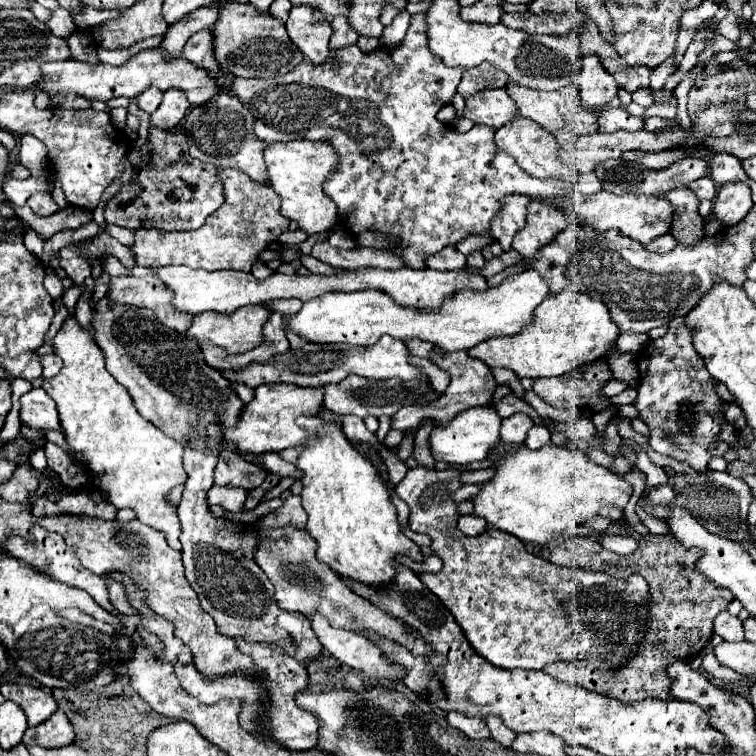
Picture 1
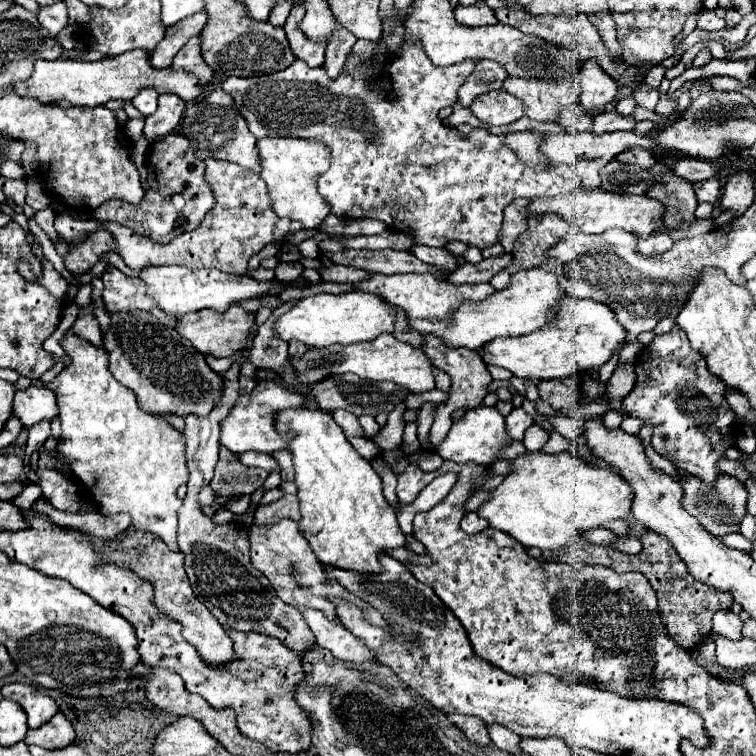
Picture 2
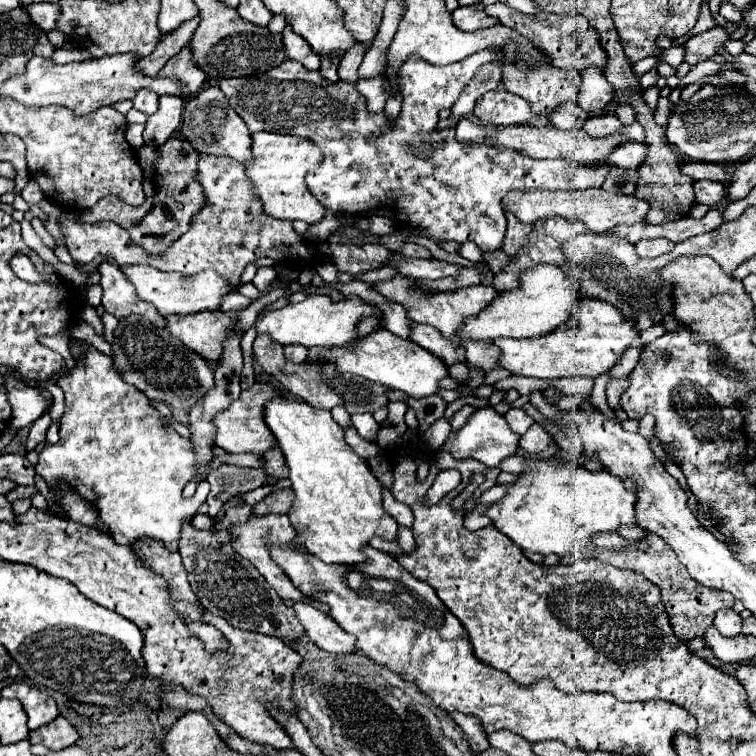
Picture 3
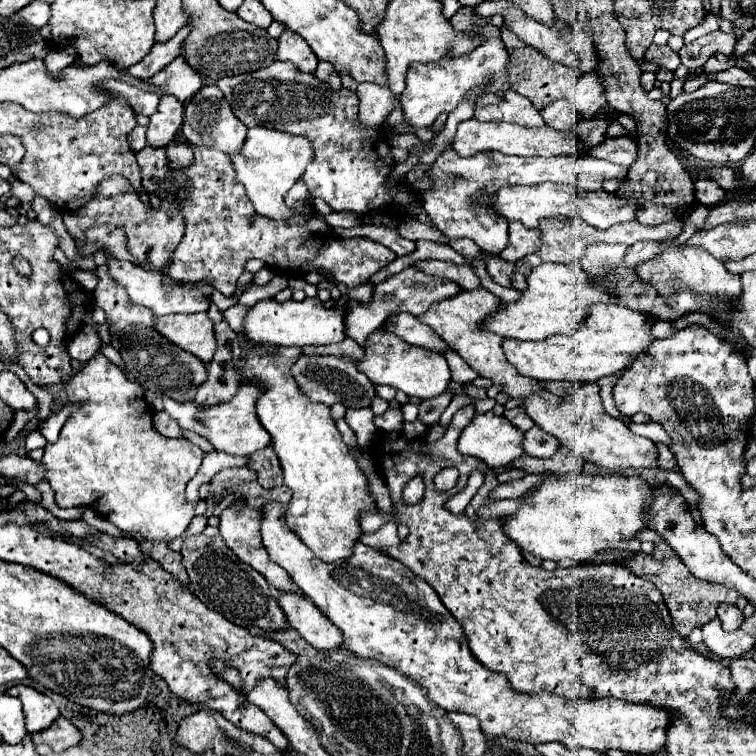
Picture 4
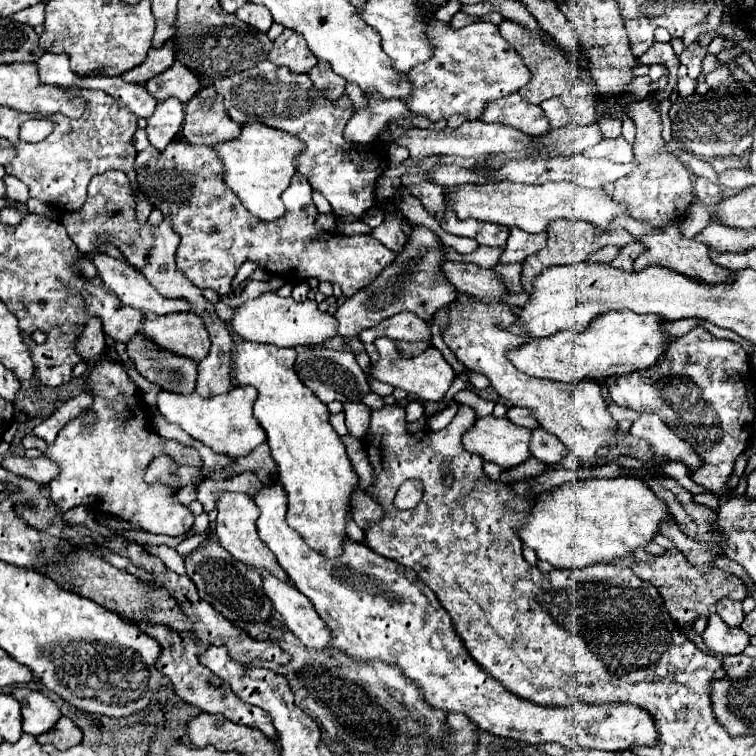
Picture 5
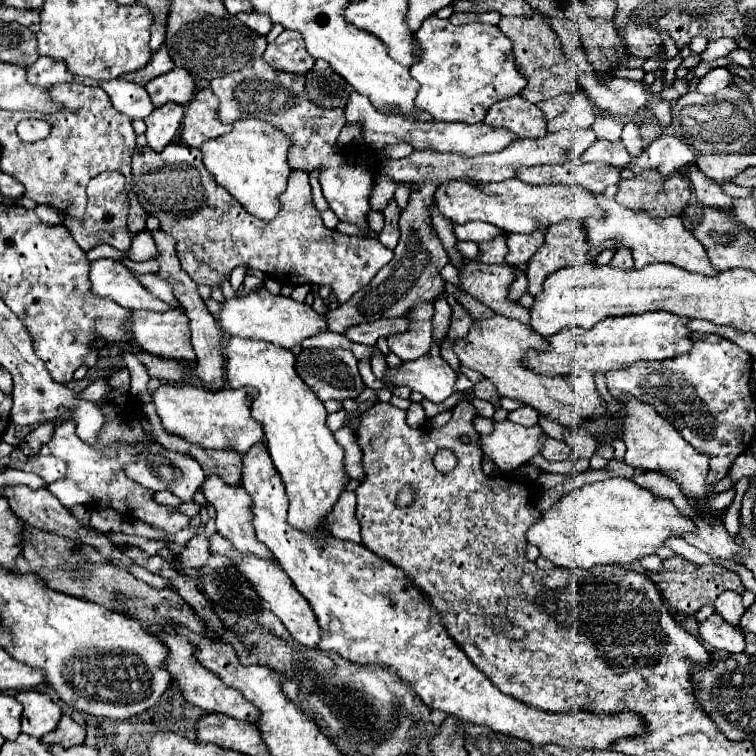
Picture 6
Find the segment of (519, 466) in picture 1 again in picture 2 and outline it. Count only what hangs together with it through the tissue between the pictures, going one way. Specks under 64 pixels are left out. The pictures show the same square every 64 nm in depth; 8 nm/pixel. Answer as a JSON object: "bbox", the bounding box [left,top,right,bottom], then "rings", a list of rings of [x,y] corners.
{"bbox":[478,452,632,552],"rings":[[[526,452],[514,458],[512,466],[514,472],[494,490],[492,500],[478,508],[478,514],[486,518],[492,528],[506,532],[524,548],[558,552],[568,546],[574,536],[630,516],[632,490],[608,468],[590,468],[570,452]]]}

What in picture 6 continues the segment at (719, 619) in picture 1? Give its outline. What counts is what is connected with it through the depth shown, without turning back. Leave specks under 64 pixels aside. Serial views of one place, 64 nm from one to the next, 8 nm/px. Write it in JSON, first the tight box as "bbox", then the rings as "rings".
{"bbox":[714,590,744,624],"rings":[[[726,590],[726,592],[722,592],[718,598],[716,598],[716,602],[714,602],[714,608],[716,608],[716,612],[728,622],[728,624],[738,624],[738,620],[740,620],[740,616],[744,614],[744,604],[742,604],[742,598],[740,598],[740,594],[738,592],[732,592],[732,590]]]}

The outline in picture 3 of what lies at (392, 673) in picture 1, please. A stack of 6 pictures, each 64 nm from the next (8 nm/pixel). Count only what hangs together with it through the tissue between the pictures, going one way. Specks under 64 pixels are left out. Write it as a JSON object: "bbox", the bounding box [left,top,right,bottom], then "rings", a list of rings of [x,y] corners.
{"bbox":[286,602,354,654],"rings":[[[286,602],[300,624],[304,626],[304,636],[314,642],[318,648],[334,654],[354,652],[354,638],[346,634],[328,614],[312,606],[310,602]]]}

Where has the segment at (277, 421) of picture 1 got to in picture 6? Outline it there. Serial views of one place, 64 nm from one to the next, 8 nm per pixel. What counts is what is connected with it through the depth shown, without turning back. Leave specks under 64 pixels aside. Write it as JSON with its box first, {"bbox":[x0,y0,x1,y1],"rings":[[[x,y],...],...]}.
{"bbox":[152,382,264,452],"rings":[[[162,382],[152,392],[152,402],[168,434],[180,436],[186,442],[200,444],[204,448],[218,448],[218,450],[232,448],[238,452],[246,452],[252,444],[262,440],[264,436],[260,424],[250,416],[250,400],[244,388],[242,390],[222,388],[210,392],[204,388],[196,388],[192,384]]]}

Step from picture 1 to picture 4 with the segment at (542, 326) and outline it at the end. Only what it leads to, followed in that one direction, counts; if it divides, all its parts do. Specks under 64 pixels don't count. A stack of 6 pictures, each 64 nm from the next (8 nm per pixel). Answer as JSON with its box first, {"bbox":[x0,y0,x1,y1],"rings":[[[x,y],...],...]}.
{"bbox":[504,304,654,382],"rings":[[[596,304],[588,314],[588,320],[572,334],[556,334],[536,342],[506,340],[504,354],[508,362],[524,376],[536,380],[568,380],[568,382],[596,382],[604,376],[622,372],[634,360],[638,360],[646,348],[654,342],[652,322],[626,306]]]}

